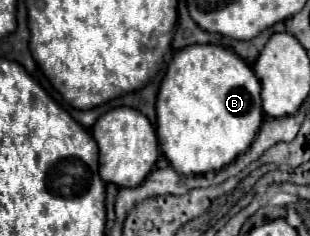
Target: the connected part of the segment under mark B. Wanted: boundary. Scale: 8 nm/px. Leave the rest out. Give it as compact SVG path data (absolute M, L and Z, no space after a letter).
M191 44L179 50L167 66L157 94L159 148L179 174L217 172L243 154L261 122L259 80L231 50L213 44Z

